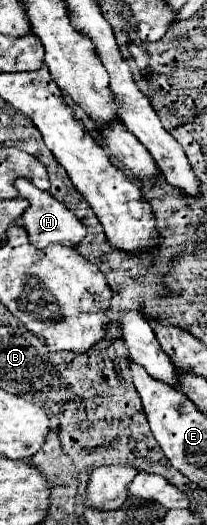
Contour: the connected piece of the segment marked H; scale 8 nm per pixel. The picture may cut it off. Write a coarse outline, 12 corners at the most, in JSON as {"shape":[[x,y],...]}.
{"shape":[[39,189],[21,217],[37,249],[77,247],[87,235],[73,211]]}

